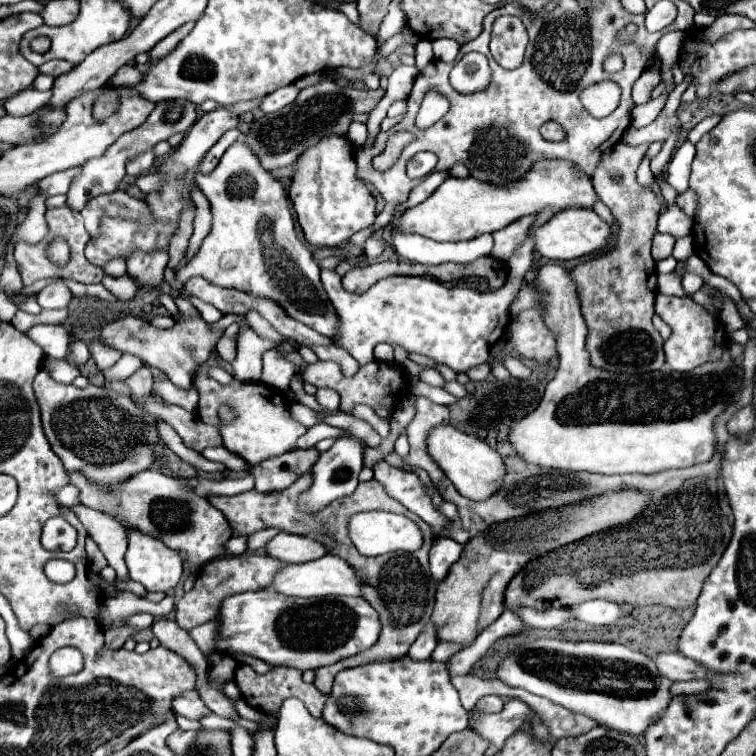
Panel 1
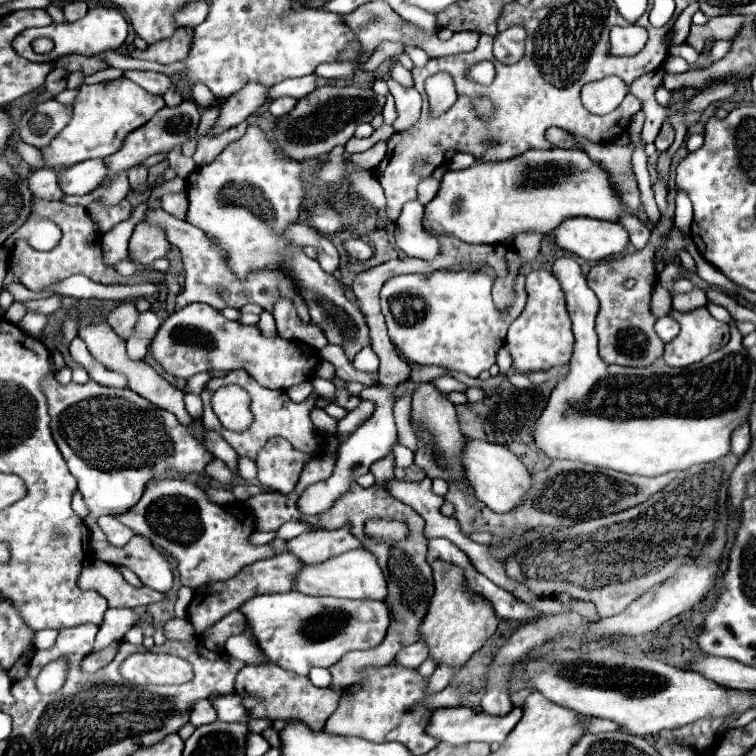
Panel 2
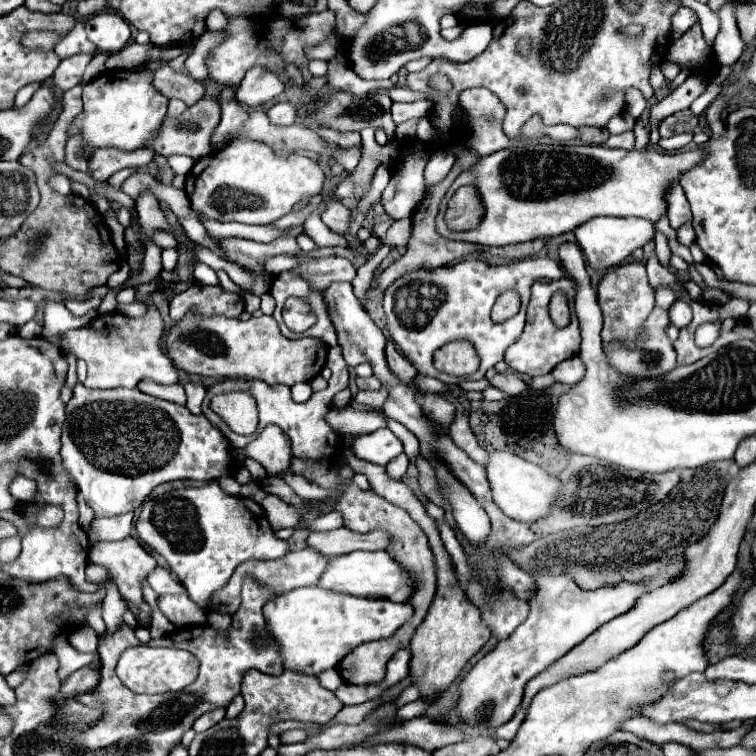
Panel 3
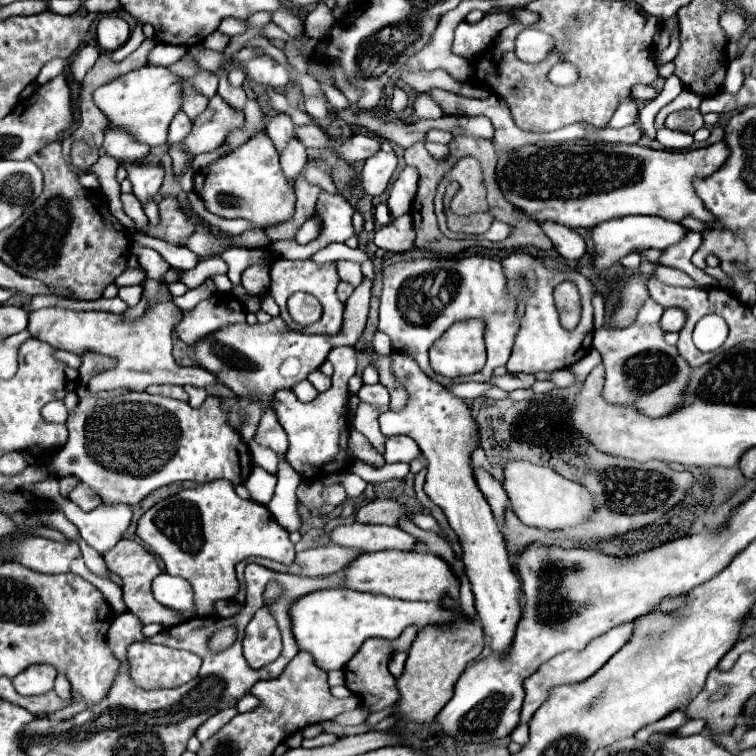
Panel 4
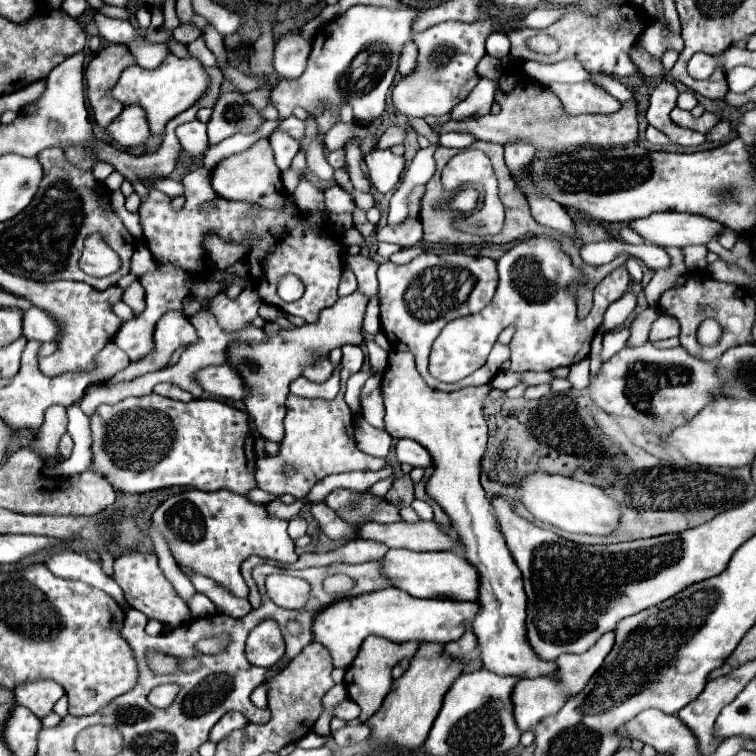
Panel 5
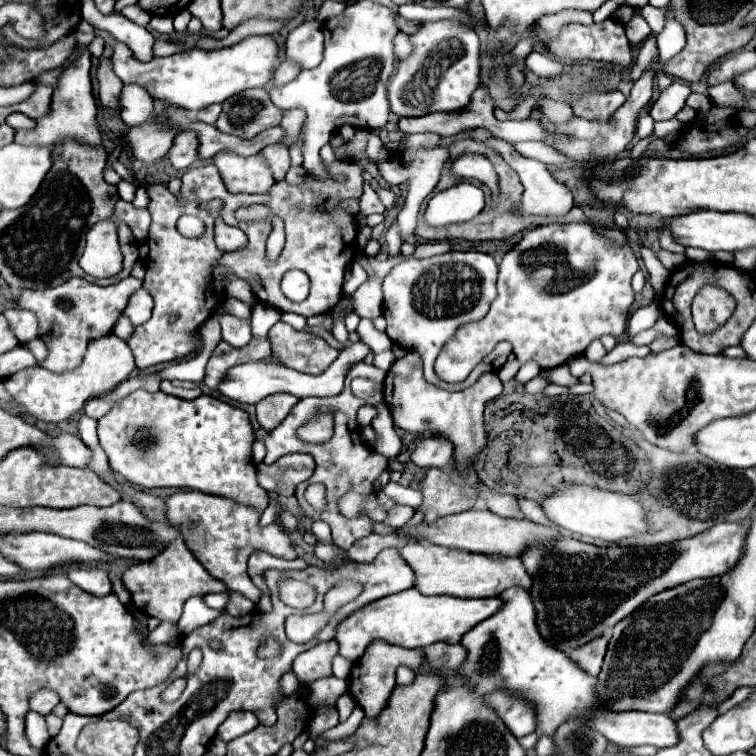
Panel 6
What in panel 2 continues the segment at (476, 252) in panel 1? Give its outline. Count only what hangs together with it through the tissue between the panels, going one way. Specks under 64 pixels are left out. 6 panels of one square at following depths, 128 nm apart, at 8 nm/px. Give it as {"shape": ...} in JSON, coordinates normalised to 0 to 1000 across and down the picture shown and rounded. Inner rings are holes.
{"shape":[[[545,265],[532,275],[532,283],[524,294],[529,299],[529,307],[524,310],[524,323],[540,339],[571,344],[582,333],[582,325],[558,302],[558,283],[561,272],[553,265]]]}

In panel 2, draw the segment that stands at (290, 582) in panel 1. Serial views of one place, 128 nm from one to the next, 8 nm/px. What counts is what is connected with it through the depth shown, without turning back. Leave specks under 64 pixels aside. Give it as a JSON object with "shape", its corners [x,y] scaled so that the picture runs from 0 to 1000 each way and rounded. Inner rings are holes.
{"shape":[[[466,728],[437,738],[423,746],[402,749],[392,762],[389,780],[413,788],[444,788],[444,791],[489,791],[489,794],[508,794],[513,788],[513,772],[497,735],[487,728]]]}

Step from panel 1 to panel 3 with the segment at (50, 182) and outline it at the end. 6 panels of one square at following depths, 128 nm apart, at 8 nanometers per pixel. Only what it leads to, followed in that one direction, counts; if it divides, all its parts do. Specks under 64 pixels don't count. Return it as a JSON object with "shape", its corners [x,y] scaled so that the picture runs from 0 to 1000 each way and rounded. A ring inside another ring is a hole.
{"shape":[[[143,193],[143,196],[130,196],[122,204],[122,212],[116,212],[122,228],[119,233],[130,241],[143,238],[151,228],[161,225],[161,222],[185,222],[193,220],[204,212],[205,202],[201,196],[183,196],[175,201],[164,201],[159,196]]]}

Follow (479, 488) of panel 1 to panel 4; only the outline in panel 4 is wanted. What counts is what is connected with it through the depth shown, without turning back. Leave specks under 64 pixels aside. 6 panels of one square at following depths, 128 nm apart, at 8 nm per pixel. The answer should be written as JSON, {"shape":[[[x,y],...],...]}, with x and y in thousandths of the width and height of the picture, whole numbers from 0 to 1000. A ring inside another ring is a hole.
{"shape":[[[677,611],[667,619],[667,648],[672,651],[675,672],[690,690],[696,688],[693,693],[698,696],[712,696],[725,701],[754,698],[772,693],[788,675],[788,661],[775,643],[741,630],[730,619],[709,616],[701,611]]]}

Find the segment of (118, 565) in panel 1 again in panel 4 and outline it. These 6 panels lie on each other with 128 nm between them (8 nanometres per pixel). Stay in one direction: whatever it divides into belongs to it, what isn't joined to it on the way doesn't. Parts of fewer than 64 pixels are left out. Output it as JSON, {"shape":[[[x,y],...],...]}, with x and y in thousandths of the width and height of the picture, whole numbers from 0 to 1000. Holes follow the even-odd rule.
{"shape":[[[82,659],[79,675],[95,693],[106,698],[108,712],[132,733],[140,733],[172,696],[175,675],[167,667],[132,667],[119,677],[108,677],[101,667]]]}

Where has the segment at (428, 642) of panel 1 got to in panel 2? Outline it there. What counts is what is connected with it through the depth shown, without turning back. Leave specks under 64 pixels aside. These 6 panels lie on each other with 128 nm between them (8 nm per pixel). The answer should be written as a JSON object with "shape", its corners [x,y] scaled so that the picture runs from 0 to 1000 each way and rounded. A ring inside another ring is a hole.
{"shape":[[[553,847],[553,849],[532,857],[532,860],[524,865],[524,870],[521,870],[519,878],[534,881],[534,884],[553,884],[563,870],[566,870],[563,852],[561,852],[558,847]]]}

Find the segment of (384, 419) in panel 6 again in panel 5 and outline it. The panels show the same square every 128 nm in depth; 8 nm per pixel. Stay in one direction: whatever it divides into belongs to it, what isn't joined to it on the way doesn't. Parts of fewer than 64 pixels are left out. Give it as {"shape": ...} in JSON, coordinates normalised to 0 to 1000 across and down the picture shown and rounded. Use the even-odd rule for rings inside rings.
{"shape":[[[503,513],[479,529],[479,550],[497,566],[508,566],[508,532],[503,524]]]}

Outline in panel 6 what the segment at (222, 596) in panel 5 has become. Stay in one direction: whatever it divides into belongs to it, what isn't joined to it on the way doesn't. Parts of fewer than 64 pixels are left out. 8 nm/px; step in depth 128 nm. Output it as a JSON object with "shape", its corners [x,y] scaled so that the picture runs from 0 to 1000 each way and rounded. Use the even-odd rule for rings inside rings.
{"shape":[[[238,712],[233,720],[222,720],[206,741],[196,743],[177,743],[161,762],[167,780],[175,788],[175,799],[190,810],[193,815],[204,815],[209,820],[222,820],[222,823],[235,823],[241,815],[243,796],[251,788],[270,788],[275,783],[296,783],[299,775],[294,767],[286,767],[272,757],[270,749],[259,741],[259,735],[251,730],[246,717]]]}

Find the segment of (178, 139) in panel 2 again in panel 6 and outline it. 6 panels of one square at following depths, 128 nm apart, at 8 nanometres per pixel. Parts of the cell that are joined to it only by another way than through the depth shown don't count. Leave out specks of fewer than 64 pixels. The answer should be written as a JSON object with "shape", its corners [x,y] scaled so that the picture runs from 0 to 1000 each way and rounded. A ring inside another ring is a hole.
{"shape":[[[331,116],[294,138],[294,151],[286,164],[299,177],[336,183],[352,169],[370,167],[373,151],[376,148],[360,138],[352,119]]]}

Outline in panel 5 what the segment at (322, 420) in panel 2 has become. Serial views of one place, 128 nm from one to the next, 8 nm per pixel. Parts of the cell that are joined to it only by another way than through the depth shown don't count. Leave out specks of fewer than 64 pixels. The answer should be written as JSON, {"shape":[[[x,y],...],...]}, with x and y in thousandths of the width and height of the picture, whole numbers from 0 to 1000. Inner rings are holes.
{"shape":[[[519,463],[513,468],[513,484],[508,489],[504,511],[511,544],[509,569],[519,579],[542,579],[569,595],[577,622],[566,635],[563,648],[569,659],[574,659],[590,675],[595,690],[603,693],[603,704],[608,704],[608,714],[614,714],[614,735],[619,735],[619,741],[635,751],[635,767],[640,767],[640,772],[635,772],[635,799],[640,799],[640,810],[624,820],[624,836],[635,852],[638,881],[661,894],[733,897],[738,878],[709,868],[698,849],[690,759],[667,717],[643,651],[635,643],[635,608],[643,598],[646,582],[638,537],[651,511],[640,508],[606,519],[571,516],[553,495],[548,471],[532,463]],[[550,511],[556,511],[556,524],[550,524]]]}

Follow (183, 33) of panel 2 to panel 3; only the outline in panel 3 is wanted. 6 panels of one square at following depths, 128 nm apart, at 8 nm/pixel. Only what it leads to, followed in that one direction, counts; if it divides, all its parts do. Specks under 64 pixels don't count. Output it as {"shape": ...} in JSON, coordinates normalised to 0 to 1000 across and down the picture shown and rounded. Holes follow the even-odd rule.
{"shape":[[[169,58],[164,61],[159,69],[148,71],[140,82],[140,90],[180,90],[185,85],[193,85],[193,79],[198,77],[217,77],[217,79],[228,79],[238,71],[246,71],[251,61],[235,61],[235,58],[225,58],[222,63],[206,63],[204,58],[196,61],[185,61],[185,58]]]}

